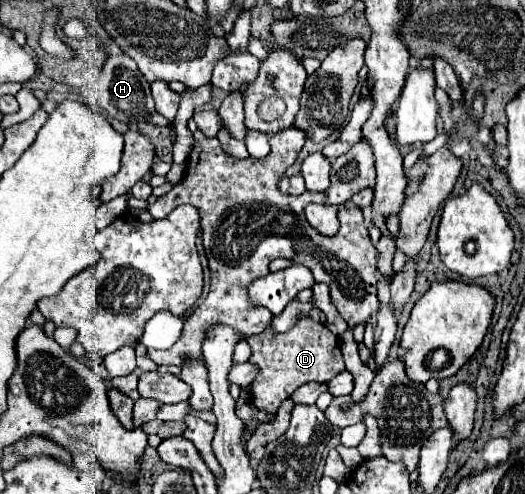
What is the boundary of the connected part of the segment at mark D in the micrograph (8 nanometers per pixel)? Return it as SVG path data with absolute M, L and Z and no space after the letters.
M300 315L296 325L286 333L272 333L268 327L264 333L252 335L248 343L252 347L250 361L260 367L260 373L252 383L252 403L268 413L276 413L280 403L300 385L310 381L328 383L344 371L344 357L340 353L338 337L332 335L324 323L312 321L308 315Z

